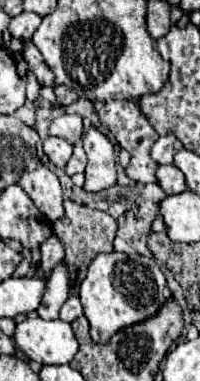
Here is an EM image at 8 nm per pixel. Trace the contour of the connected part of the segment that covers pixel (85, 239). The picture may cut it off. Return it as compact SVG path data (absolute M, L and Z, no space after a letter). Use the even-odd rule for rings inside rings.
M65 201L65 215L53 223L53 233L65 247L65 259L63 265L69 271L69 295L79 293L79 283L83 281L87 273L87 265L99 255L99 253L111 253L113 251L113 239L115 239L117 223L109 213L87 209L85 205L79 205L75 201Z

